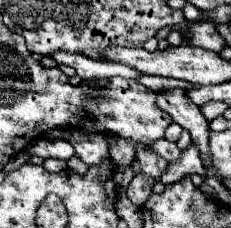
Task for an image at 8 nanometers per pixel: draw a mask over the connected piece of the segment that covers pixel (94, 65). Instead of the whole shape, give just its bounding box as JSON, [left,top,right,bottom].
[52,52,142,80]

